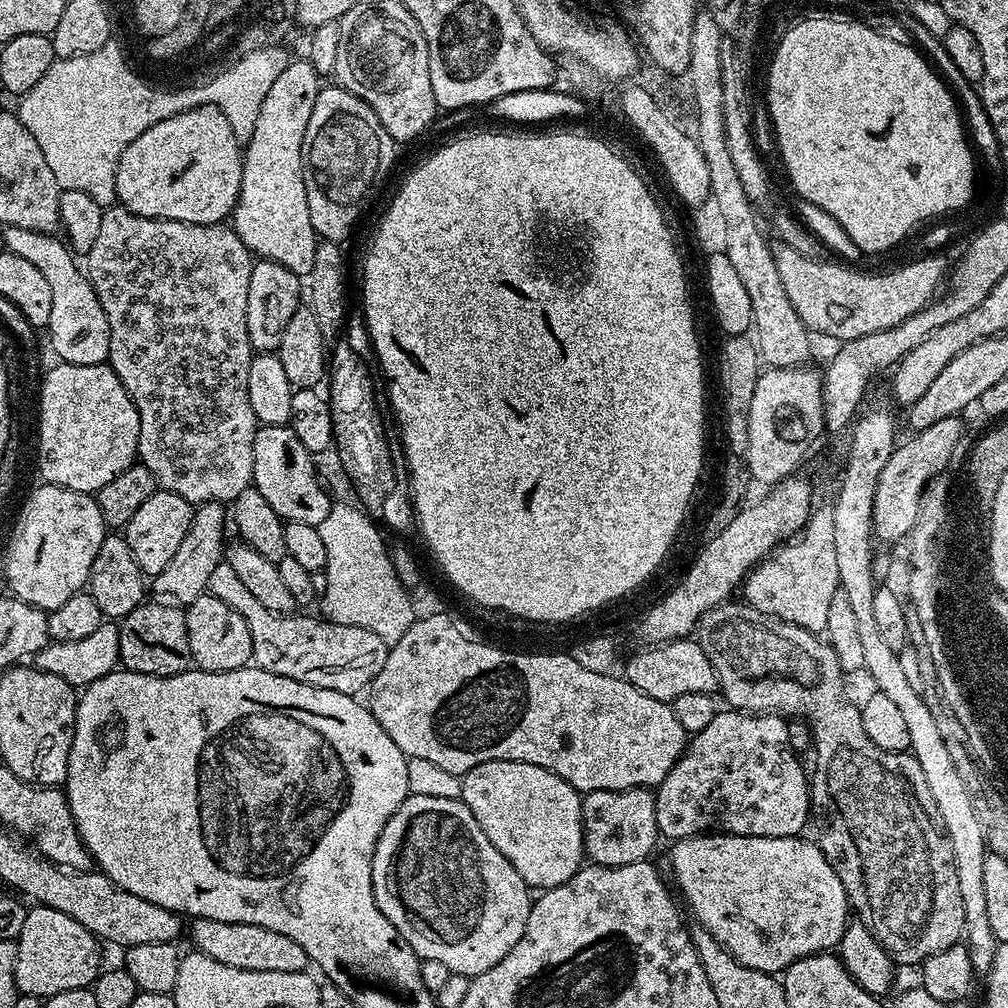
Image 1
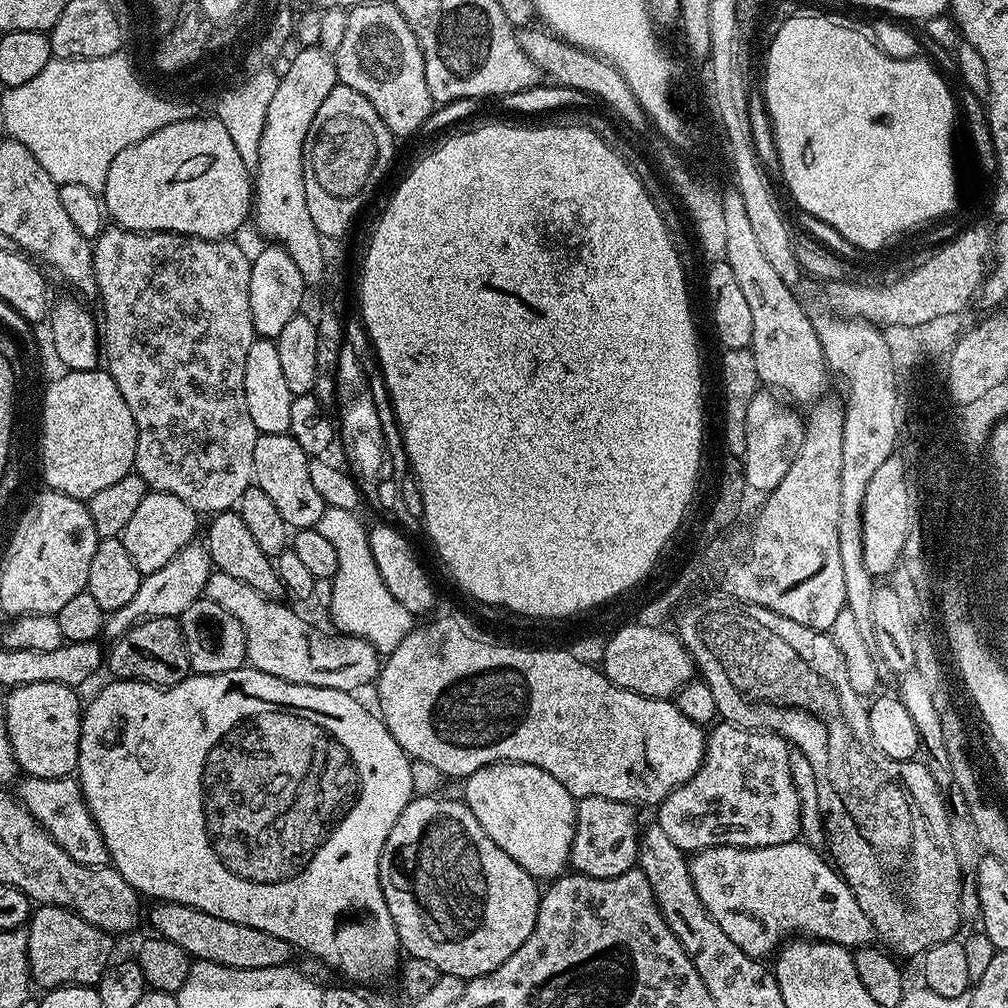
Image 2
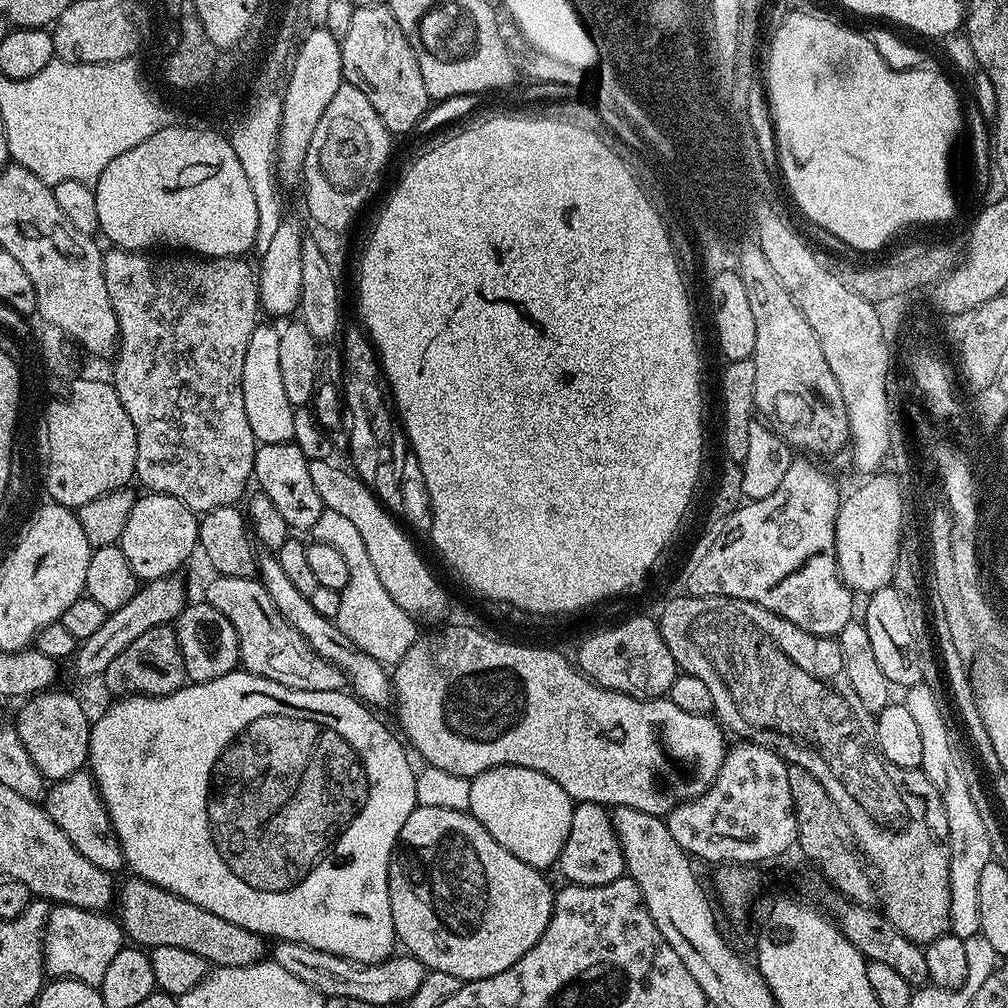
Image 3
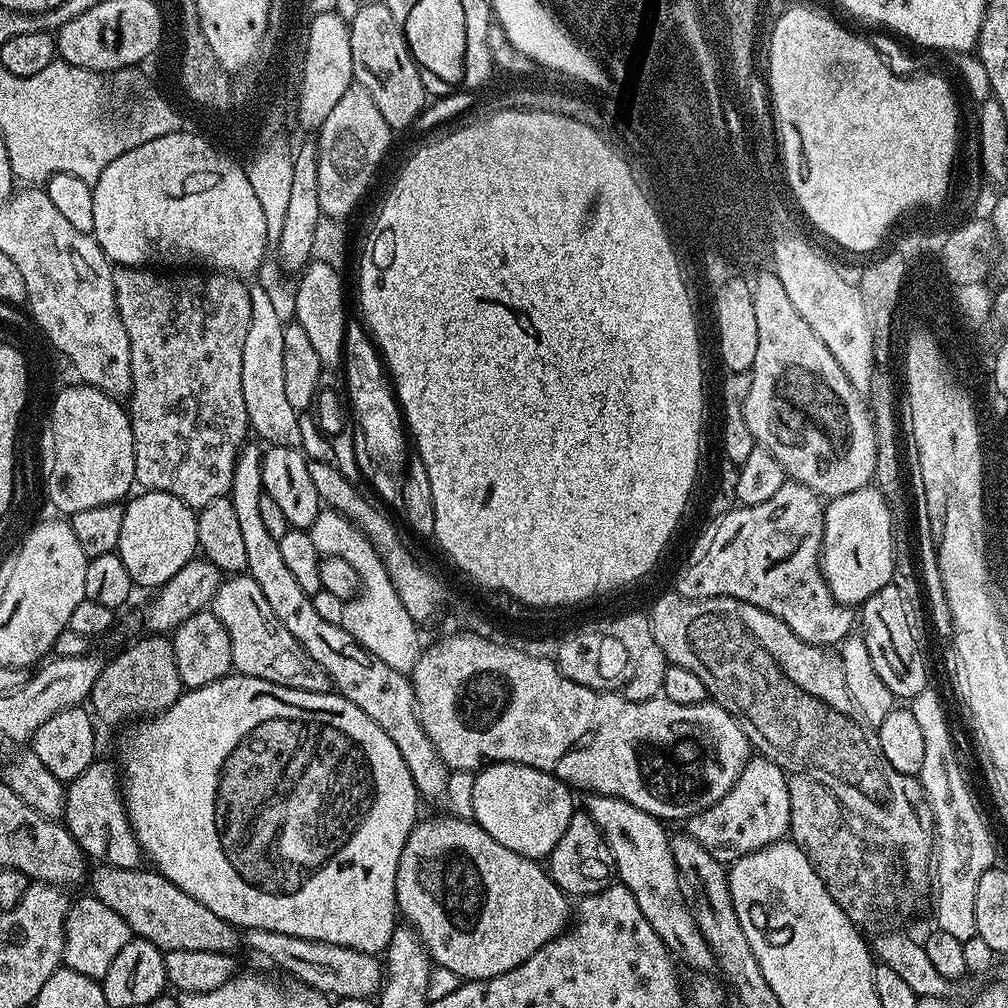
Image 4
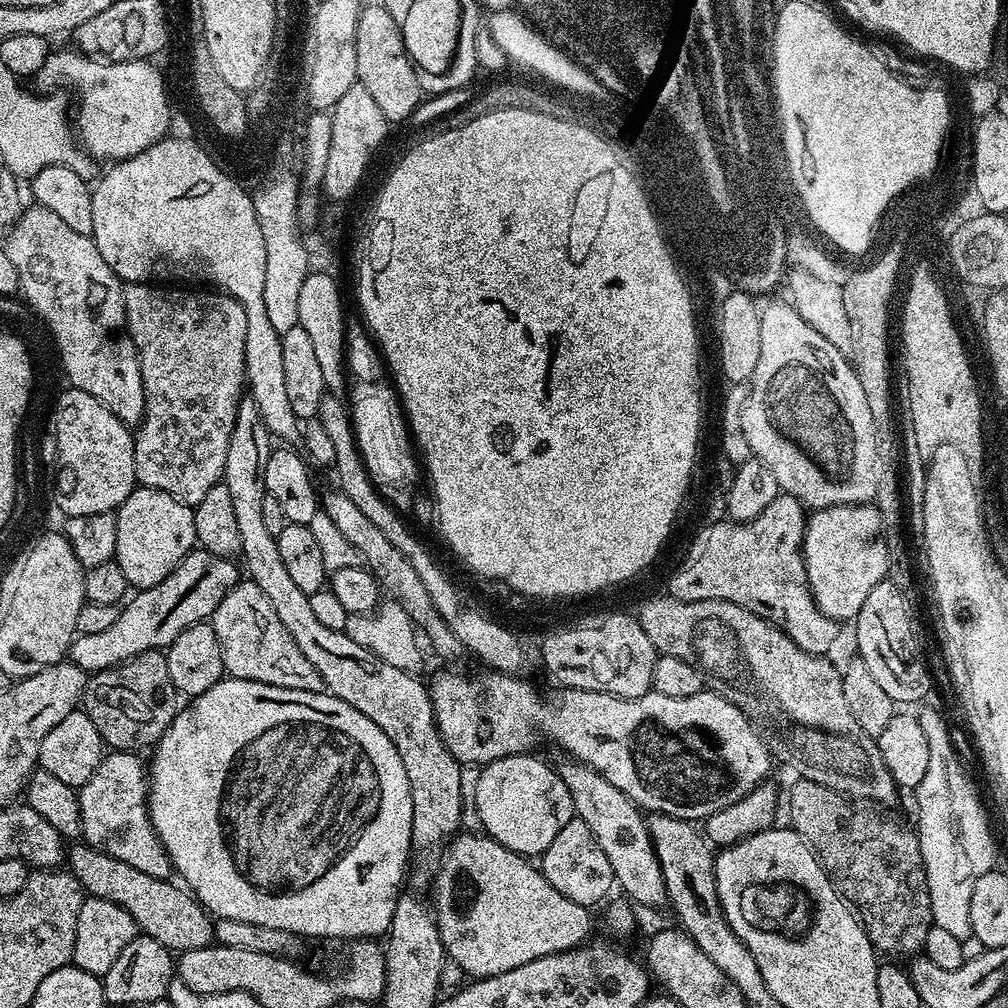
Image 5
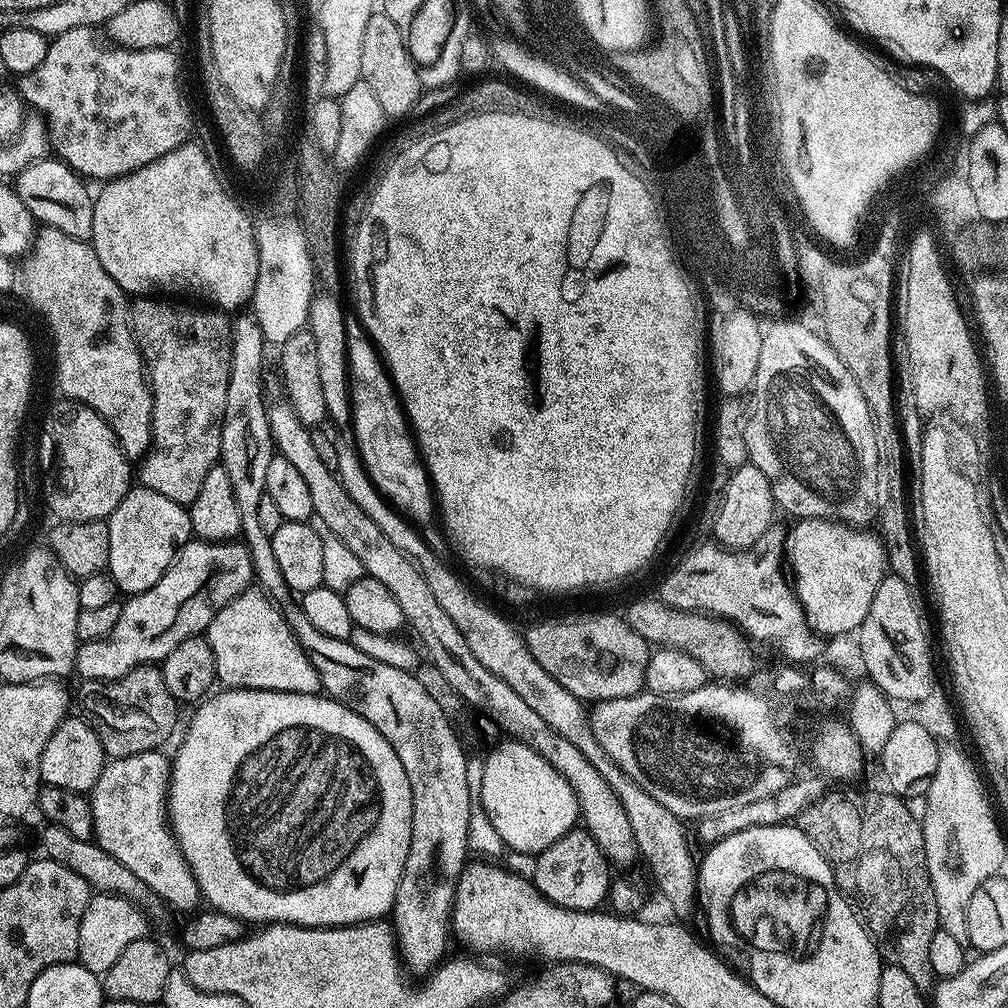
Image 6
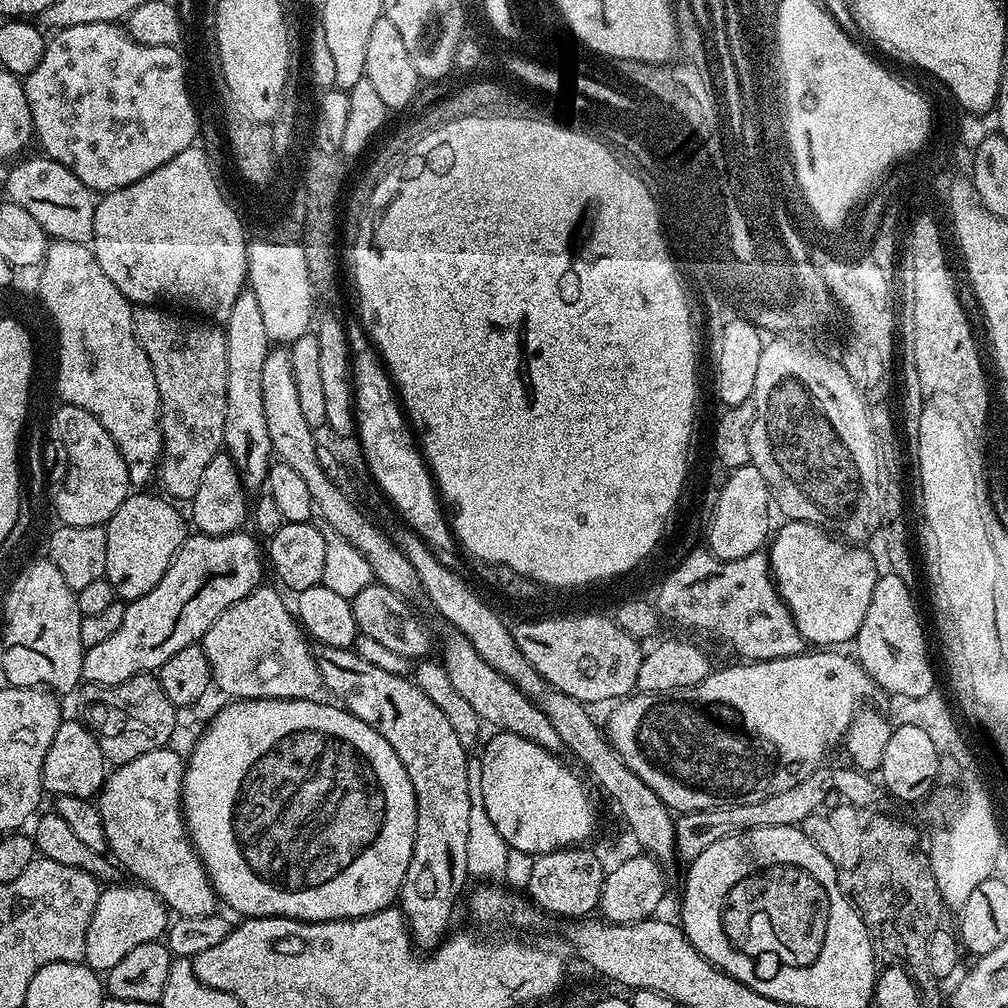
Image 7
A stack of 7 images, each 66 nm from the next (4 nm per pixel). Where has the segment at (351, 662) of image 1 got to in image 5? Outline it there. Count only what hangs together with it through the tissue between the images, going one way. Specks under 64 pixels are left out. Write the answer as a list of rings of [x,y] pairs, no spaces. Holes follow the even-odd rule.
[[[244,578],[233,586],[212,611],[210,623],[222,646],[224,671],[231,679],[266,682],[290,690],[325,691],[322,674],[318,674],[318,670],[310,666],[306,654],[298,650],[294,638],[290,638],[290,630],[278,622],[270,598],[258,590],[253,580]]]

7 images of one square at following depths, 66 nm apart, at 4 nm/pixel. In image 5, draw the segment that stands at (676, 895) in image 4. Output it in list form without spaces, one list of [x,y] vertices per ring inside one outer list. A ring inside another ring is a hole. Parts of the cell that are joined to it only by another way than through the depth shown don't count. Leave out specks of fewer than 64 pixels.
[[[564,758],[561,764],[555,765],[555,770],[566,782],[566,790],[570,790],[573,813],[586,822],[586,826],[590,826],[590,834],[598,838],[598,846],[602,846],[610,862],[615,883],[625,892],[621,893],[637,905],[656,904],[667,897],[662,866],[658,866],[658,854],[648,833],[645,813],[629,796],[622,794],[618,786],[610,786],[608,779],[578,760]]]

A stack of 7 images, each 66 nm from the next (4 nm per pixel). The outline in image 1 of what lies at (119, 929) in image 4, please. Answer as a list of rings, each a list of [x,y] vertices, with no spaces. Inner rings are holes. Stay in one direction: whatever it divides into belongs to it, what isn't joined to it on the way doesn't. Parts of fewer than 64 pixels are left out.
[[[43,906],[28,908],[26,922],[14,941],[14,982],[21,996],[34,994],[49,997],[66,990],[91,989],[102,971],[100,965],[101,941],[82,922],[74,922],[70,914]]]

